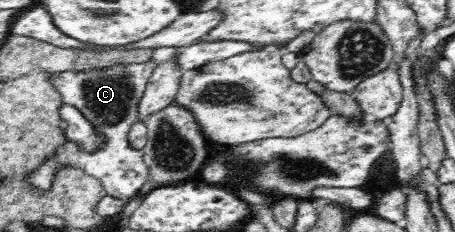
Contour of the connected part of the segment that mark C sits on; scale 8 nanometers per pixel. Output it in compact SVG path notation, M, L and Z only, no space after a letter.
M152 60L142 64L114 64L110 68L96 68L74 72L58 72L50 76L52 85L56 87L63 102L80 110L84 117L102 134L104 142L94 152L82 152L75 142L66 140L60 144L56 154L46 158L36 170L26 174L26 181L34 189L45 191L51 187L52 181L62 167L74 167L97 178L108 195L123 200L125 204L138 194L149 175L147 164L144 164L143 152L131 147L128 140L131 126L137 122L138 106L145 92L145 86L154 70Z

